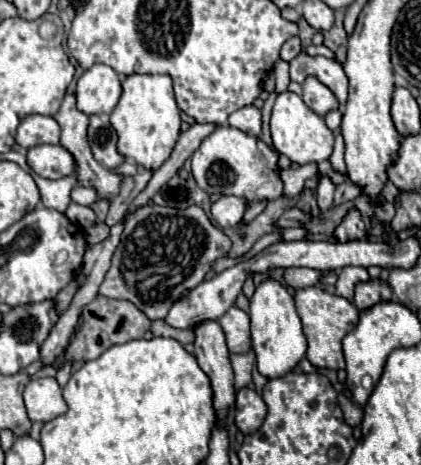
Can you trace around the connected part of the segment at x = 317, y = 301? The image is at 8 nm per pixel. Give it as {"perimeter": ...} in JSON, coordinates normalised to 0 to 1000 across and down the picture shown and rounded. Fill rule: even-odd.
{"perimeter":[[[753,615],[701,624],[696,641],[720,697],[720,718],[729,727],[729,761],[724,761],[729,774],[753,791],[786,791],[786,796],[819,791],[810,731],[829,710],[843,705],[843,692],[853,688],[853,667],[829,645],[781,632]]]}

